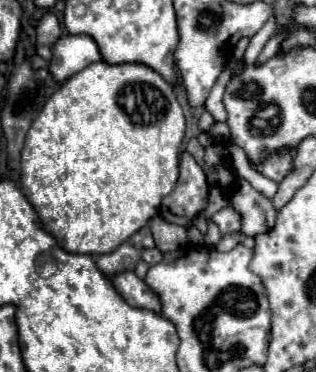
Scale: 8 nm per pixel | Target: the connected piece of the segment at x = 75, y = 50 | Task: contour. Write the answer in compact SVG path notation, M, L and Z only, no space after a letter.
M63 35L53 47L49 71L55 81L65 81L97 61L101 61L99 47L89 35Z

